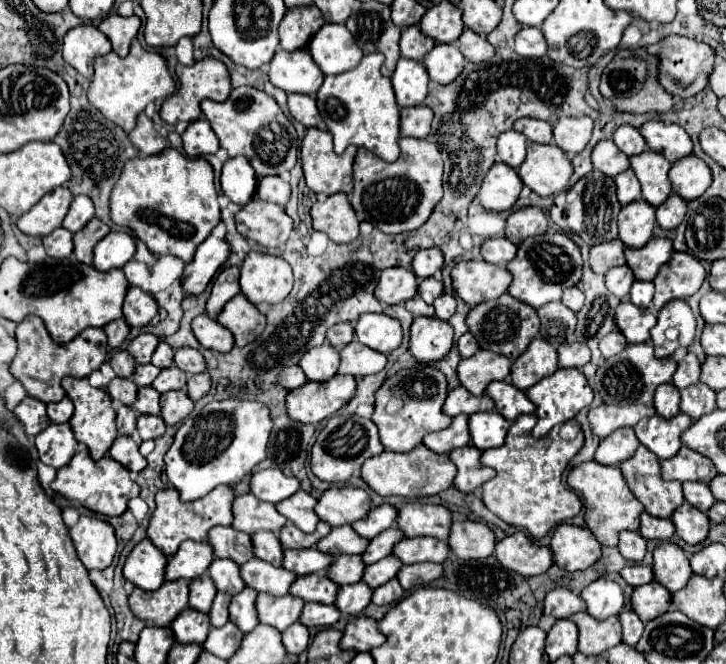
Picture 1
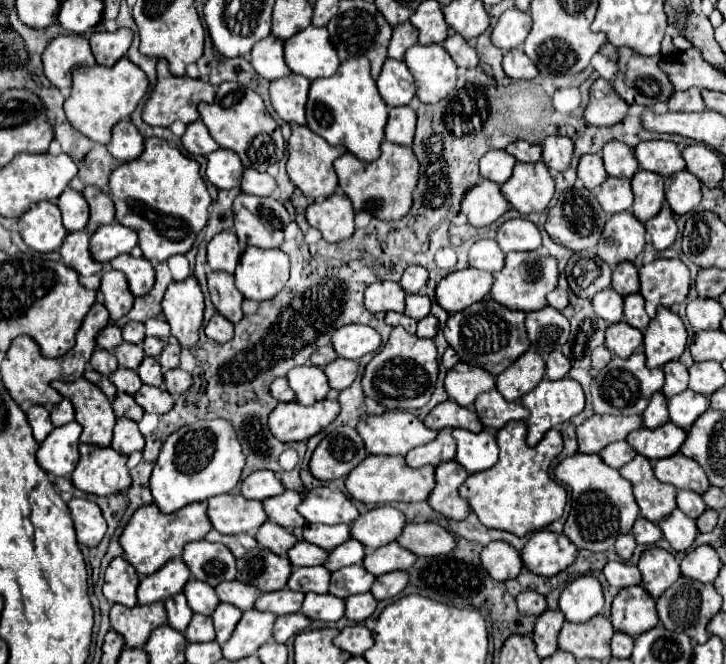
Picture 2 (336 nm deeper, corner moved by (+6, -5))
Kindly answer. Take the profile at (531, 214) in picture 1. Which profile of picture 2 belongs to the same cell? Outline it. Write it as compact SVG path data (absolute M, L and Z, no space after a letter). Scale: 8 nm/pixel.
M513 218L497 230L497 244L505 254L511 250L537 250L541 246L541 232L533 222Z

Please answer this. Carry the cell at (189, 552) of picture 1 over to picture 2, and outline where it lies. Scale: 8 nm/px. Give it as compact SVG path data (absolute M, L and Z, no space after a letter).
M175 558L169 564L165 564L159 572L149 574L141 580L137 588L137 602L143 606L153 602L163 602L169 596L179 594L187 580L189 580L189 570L185 568L185 562Z

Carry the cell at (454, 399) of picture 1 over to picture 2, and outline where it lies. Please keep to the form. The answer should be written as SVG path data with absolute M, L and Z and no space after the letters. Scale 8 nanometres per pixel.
M451 400L437 404L425 416L423 424L431 430L443 430L443 428L465 428L469 432L481 432L483 430L473 408L463 408Z

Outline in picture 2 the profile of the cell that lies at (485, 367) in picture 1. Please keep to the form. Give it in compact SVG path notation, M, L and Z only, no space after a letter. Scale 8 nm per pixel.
M459 362L445 376L445 390L453 402L459 406L471 406L481 392L495 388L495 378L483 368Z

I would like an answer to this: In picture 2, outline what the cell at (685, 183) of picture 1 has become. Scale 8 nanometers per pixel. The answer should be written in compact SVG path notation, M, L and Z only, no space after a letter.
M687 170L665 178L665 198L675 216L687 214L701 202L701 182Z

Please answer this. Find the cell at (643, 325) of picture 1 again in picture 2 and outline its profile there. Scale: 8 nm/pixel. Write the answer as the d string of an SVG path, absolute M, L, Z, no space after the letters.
M617 322L607 326L605 346L619 358L629 358L641 344L643 344L643 334L637 328L629 326L627 322Z

